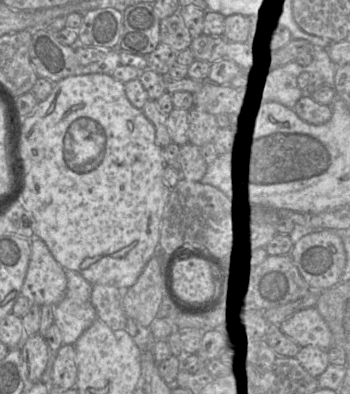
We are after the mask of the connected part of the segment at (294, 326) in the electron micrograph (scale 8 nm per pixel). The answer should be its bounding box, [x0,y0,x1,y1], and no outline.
[282,307,333,350]

